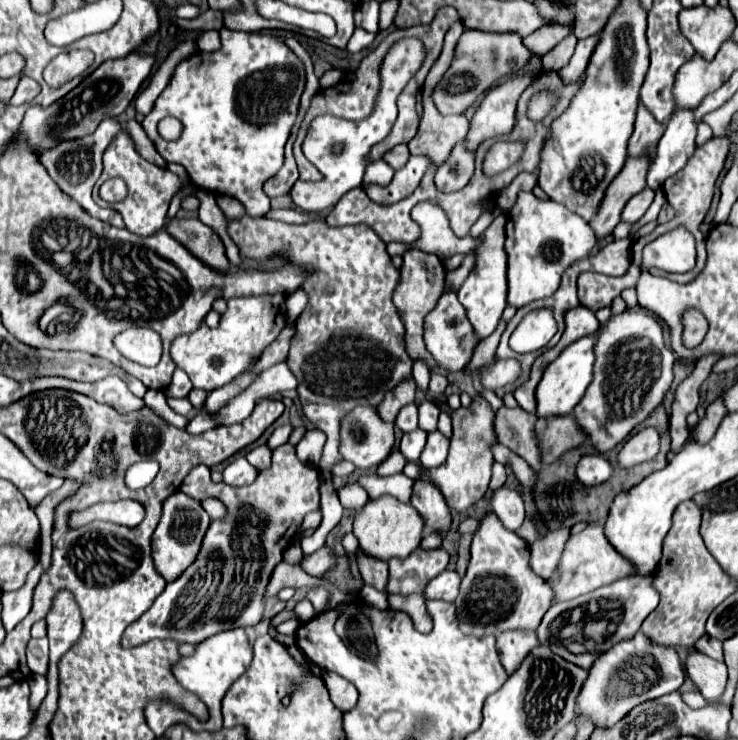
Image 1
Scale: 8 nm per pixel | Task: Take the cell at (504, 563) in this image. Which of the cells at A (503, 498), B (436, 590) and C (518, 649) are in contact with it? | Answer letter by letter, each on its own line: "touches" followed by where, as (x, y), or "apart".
A: touches (501, 522)
B: touches (458, 590)
C: touches (517, 629)

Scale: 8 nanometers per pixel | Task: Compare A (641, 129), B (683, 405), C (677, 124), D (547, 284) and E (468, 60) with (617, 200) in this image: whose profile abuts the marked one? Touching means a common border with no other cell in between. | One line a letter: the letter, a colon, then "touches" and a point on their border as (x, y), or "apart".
A: touches (637, 154)
B: apart
C: touches (647, 171)
D: touches (593, 231)
E: apart

